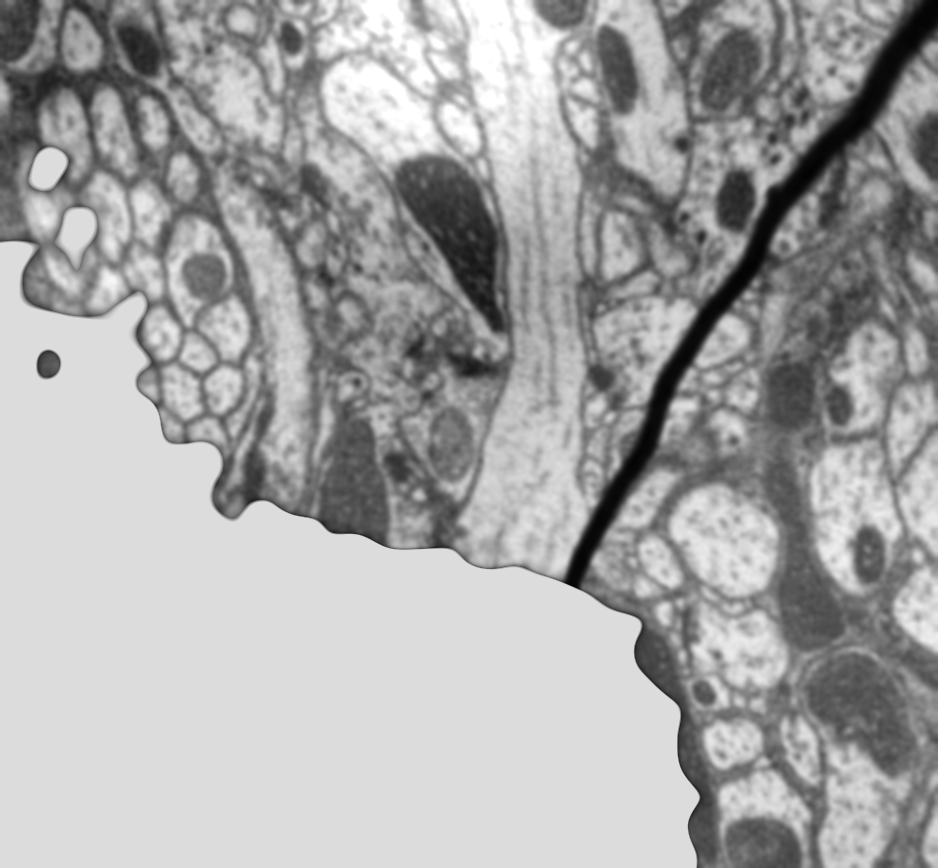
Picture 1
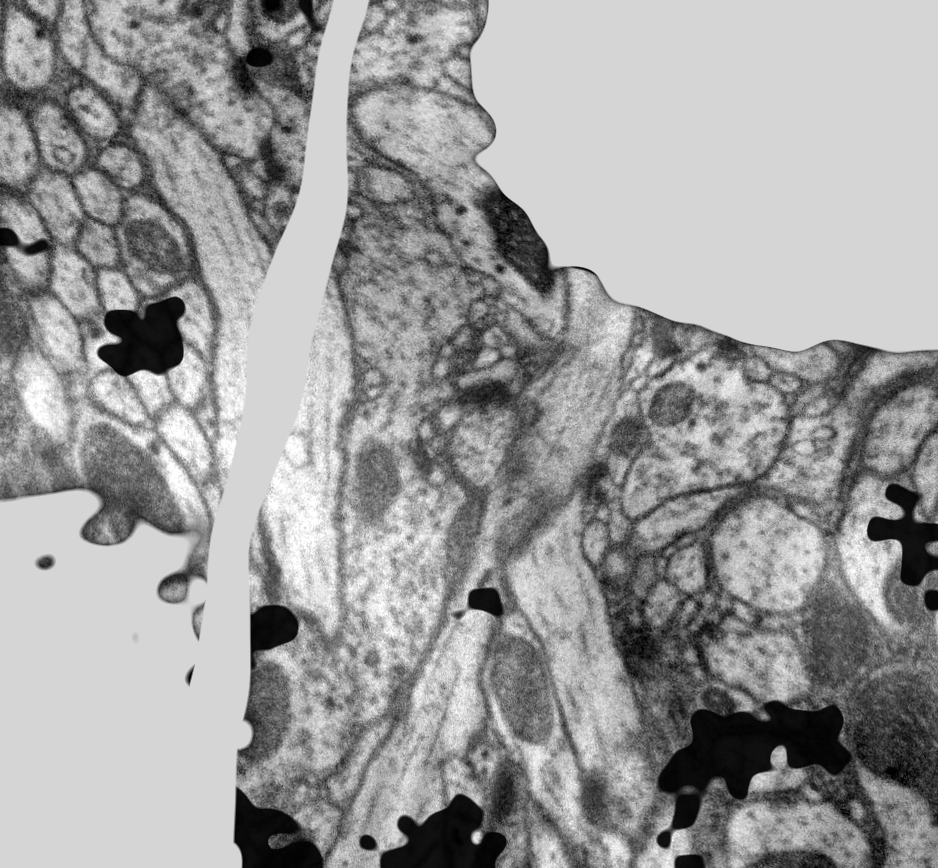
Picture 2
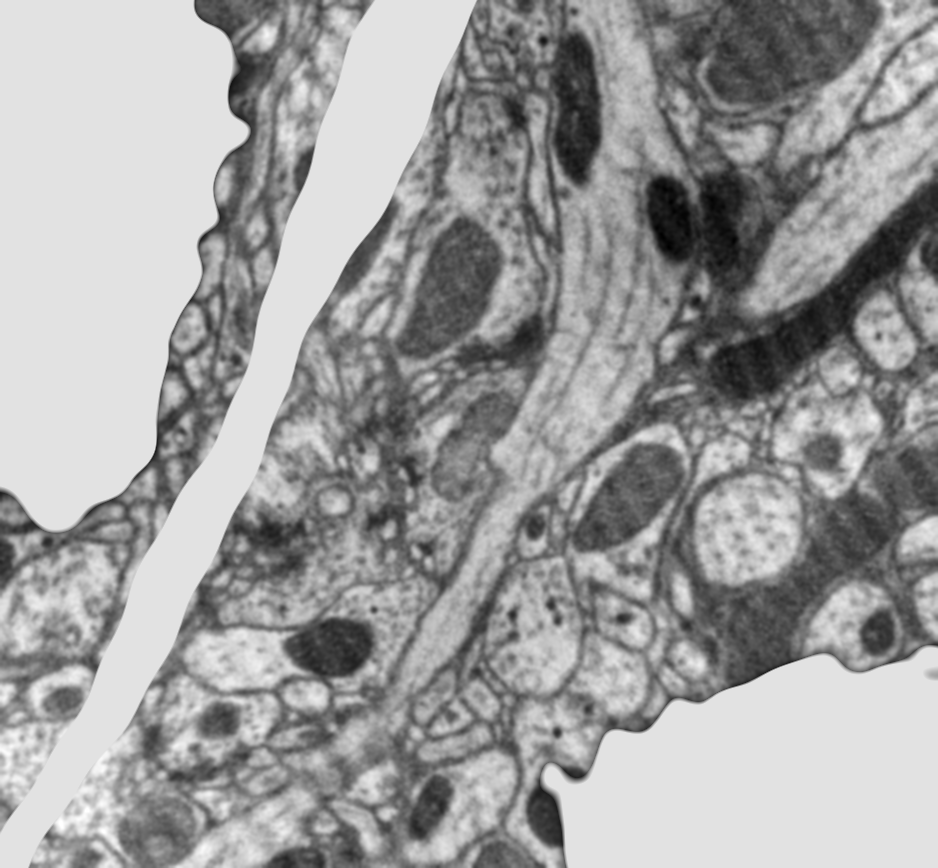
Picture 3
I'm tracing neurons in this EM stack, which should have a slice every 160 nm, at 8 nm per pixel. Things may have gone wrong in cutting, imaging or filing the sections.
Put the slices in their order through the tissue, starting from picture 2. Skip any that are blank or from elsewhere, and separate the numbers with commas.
2, 1, 3

